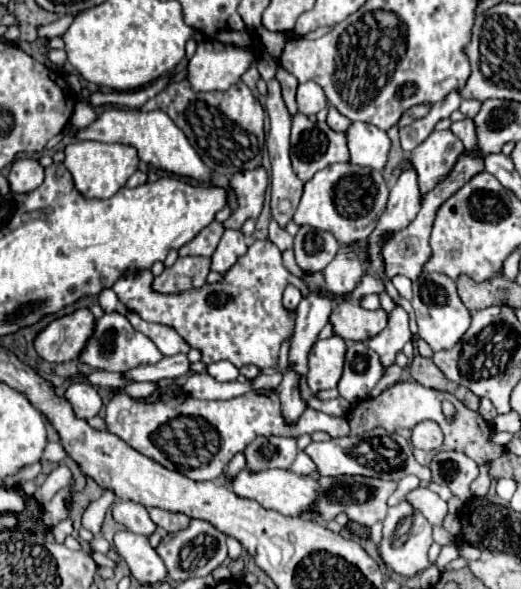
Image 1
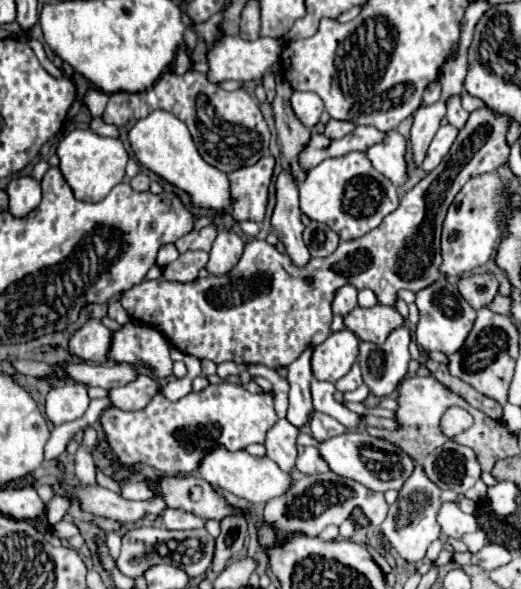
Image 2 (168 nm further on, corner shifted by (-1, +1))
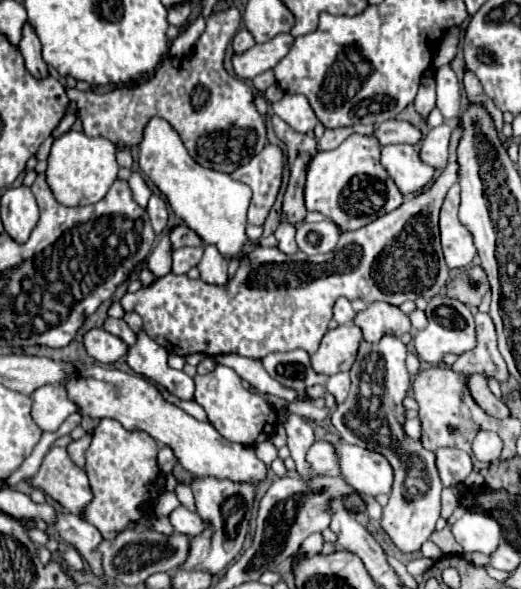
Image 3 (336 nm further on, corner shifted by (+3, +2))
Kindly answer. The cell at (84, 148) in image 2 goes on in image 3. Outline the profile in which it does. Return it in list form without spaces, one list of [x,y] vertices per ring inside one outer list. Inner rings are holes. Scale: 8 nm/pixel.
[[[68,131],[52,145],[46,177],[54,197],[62,205],[90,205],[98,203],[108,193],[110,185],[116,181],[118,169],[116,147],[112,141],[104,137],[88,137],[82,131]]]

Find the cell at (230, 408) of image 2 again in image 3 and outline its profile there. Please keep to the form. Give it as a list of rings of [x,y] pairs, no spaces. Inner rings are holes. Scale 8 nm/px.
[[[218,365],[208,375],[196,375],[194,383],[196,383],[196,391],[194,391],[196,403],[204,407],[208,421],[216,427],[216,431],[224,439],[228,439],[232,443],[248,445],[248,447],[250,445],[254,447],[254,445],[270,439],[270,435],[276,427],[276,411],[260,395],[254,395],[244,389],[240,375],[234,369]]]

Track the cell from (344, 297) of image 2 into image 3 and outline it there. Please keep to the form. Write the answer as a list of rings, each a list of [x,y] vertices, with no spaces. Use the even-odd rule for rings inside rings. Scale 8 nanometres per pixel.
[[[340,297],[336,303],[334,303],[334,319],[340,323],[340,325],[344,325],[344,323],[352,323],[352,319],[354,319],[354,309],[352,309],[352,305],[350,305],[350,301],[346,299],[346,297]]]

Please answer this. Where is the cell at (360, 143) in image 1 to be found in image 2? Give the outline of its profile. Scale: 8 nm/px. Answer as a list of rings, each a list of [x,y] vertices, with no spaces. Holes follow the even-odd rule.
[[[390,130],[386,140],[366,150],[372,166],[392,180],[396,186],[408,182],[408,164],[406,164],[406,140],[396,130]]]

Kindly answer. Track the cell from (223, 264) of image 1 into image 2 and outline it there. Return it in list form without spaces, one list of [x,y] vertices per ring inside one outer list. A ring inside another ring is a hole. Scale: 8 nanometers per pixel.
[[[220,230],[214,244],[212,244],[210,260],[206,264],[206,270],[212,276],[228,274],[238,264],[240,256],[242,256],[242,250],[244,250],[244,242],[236,232]]]

